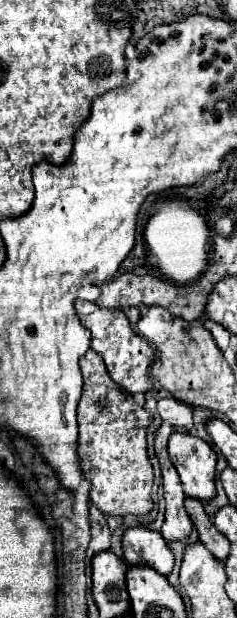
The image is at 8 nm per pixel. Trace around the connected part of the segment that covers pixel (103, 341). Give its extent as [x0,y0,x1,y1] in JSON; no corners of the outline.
[76,301,156,395]

